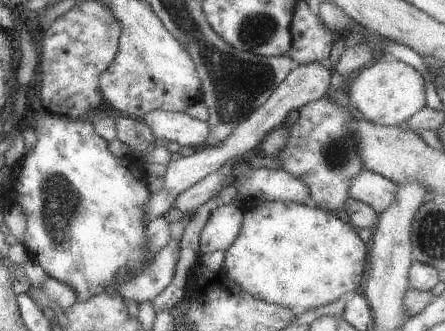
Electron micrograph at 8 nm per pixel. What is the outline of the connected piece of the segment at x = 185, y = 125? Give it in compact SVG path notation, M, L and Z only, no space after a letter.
M153 110L141 118L153 136L171 140L182 146L202 148L209 138L209 123L193 118L181 111Z

